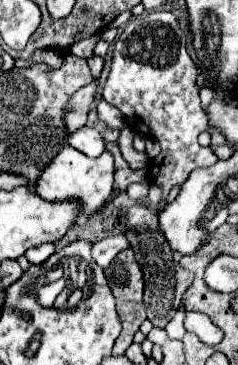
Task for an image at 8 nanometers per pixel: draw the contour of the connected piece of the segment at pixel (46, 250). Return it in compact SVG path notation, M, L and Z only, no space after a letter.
M44 243L44 245L28 249L26 257L28 257L30 263L44 263L52 253L54 253L54 245L52 243Z

